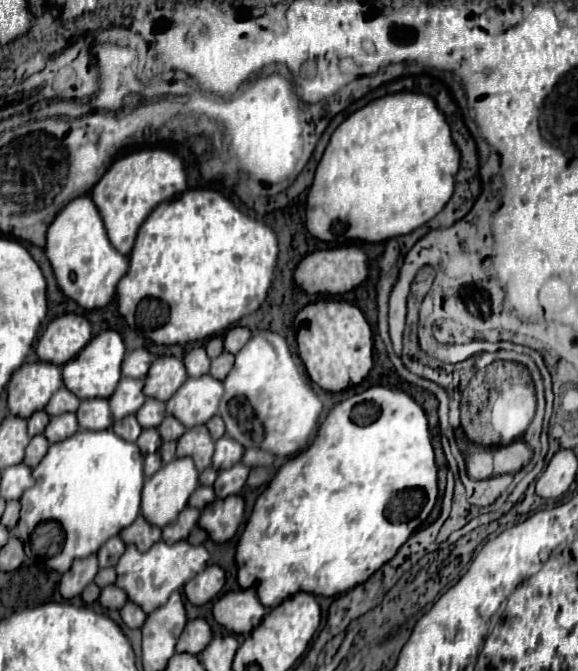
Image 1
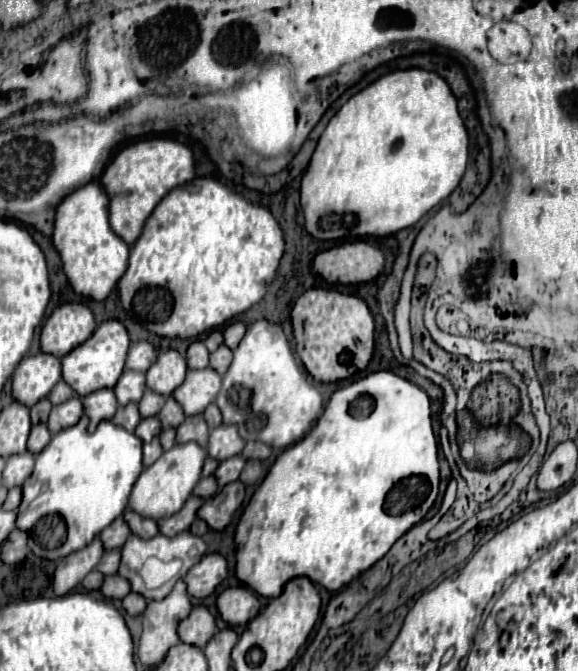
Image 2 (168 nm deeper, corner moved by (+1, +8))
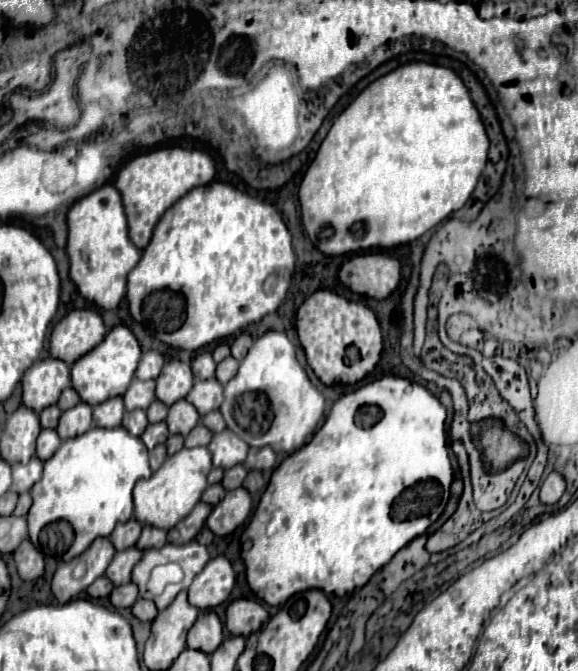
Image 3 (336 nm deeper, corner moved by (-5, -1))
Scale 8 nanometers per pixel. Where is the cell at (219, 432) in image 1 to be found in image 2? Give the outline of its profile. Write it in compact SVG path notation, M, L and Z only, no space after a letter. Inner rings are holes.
M210 403L210 407L206 407L206 411L204 411L204 419L206 419L206 423L208 423L210 429L222 425L222 415L220 415L216 403Z

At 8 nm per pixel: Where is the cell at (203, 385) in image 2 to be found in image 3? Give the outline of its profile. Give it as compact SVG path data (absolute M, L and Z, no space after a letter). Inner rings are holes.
M212 378L212 380L198 380L198 382L194 382L194 386L188 392L186 400L190 404L194 404L202 416L206 416L208 412L220 408L220 404L224 400L222 384L216 378Z

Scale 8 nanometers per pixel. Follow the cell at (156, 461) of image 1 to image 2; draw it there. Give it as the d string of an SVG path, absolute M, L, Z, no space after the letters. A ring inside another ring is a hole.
M154 437L150 443L144 445L144 467L150 467L160 455L162 455L162 447L158 437Z

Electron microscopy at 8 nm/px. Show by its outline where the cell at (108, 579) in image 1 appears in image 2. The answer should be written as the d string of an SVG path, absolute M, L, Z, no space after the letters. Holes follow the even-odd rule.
M120 549L118 551L104 551L96 569L104 575L114 575L118 571L118 565L120 565Z

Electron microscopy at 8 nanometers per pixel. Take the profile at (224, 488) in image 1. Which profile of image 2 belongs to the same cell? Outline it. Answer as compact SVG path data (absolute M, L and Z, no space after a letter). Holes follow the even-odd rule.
M240 455L222 461L222 463L218 465L216 473L214 473L214 477L216 477L216 481L218 481L218 487L224 487L224 485L236 481L236 479L240 477L242 469L244 469L244 463L246 463L246 461L244 461Z

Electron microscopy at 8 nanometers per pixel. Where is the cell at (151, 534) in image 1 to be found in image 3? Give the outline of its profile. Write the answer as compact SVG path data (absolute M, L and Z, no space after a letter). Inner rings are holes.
M144 526L142 528L142 536L138 540L138 548L140 550L148 550L148 548L160 548L166 544L166 532L160 530L160 528L154 528L154 526Z

